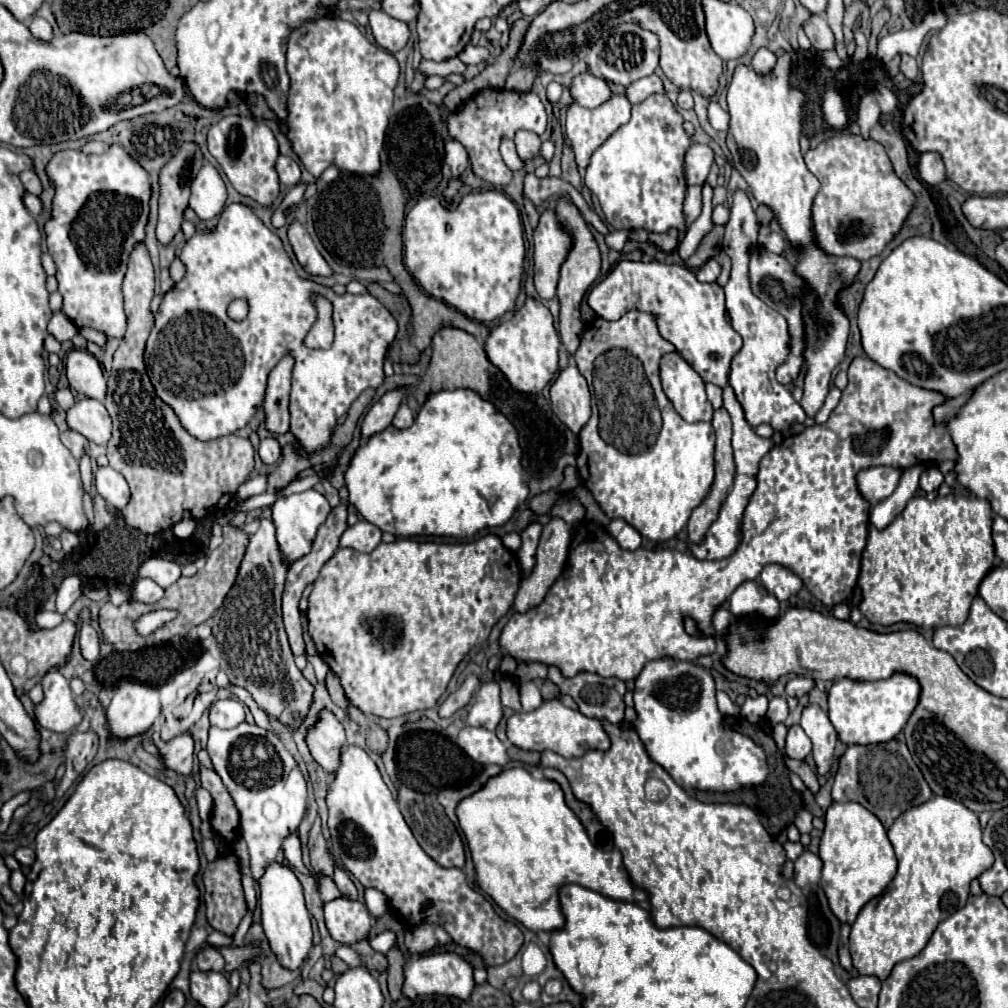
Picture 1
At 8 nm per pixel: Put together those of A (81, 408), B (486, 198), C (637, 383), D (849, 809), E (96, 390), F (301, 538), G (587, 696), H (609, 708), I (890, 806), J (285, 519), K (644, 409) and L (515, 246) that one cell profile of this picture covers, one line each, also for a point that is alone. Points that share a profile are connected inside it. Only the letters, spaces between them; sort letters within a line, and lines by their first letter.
A
B L
C K
D
E
F J
G H
I

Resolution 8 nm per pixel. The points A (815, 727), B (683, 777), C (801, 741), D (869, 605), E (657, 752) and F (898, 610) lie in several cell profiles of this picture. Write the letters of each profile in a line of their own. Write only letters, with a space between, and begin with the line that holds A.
A
B E
C
D F

